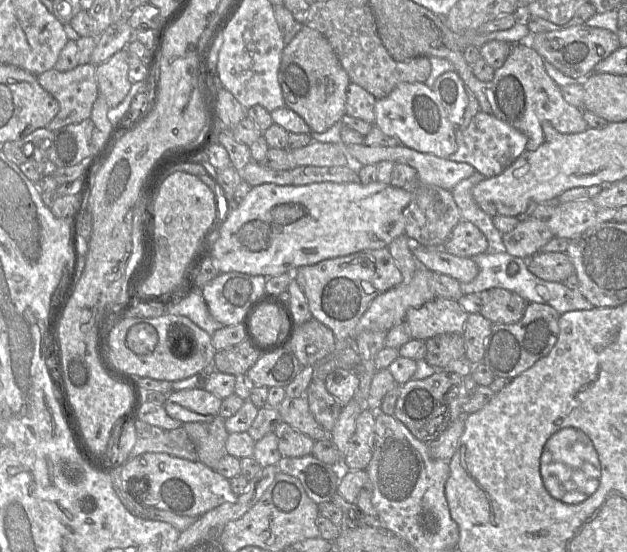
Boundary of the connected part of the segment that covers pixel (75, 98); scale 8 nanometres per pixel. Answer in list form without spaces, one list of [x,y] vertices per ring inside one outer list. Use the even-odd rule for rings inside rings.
[[[88,62],[69,71],[53,68],[37,76],[41,87],[59,103],[59,111],[47,125],[48,130],[55,131],[90,117],[99,96],[95,71],[96,66]]]

